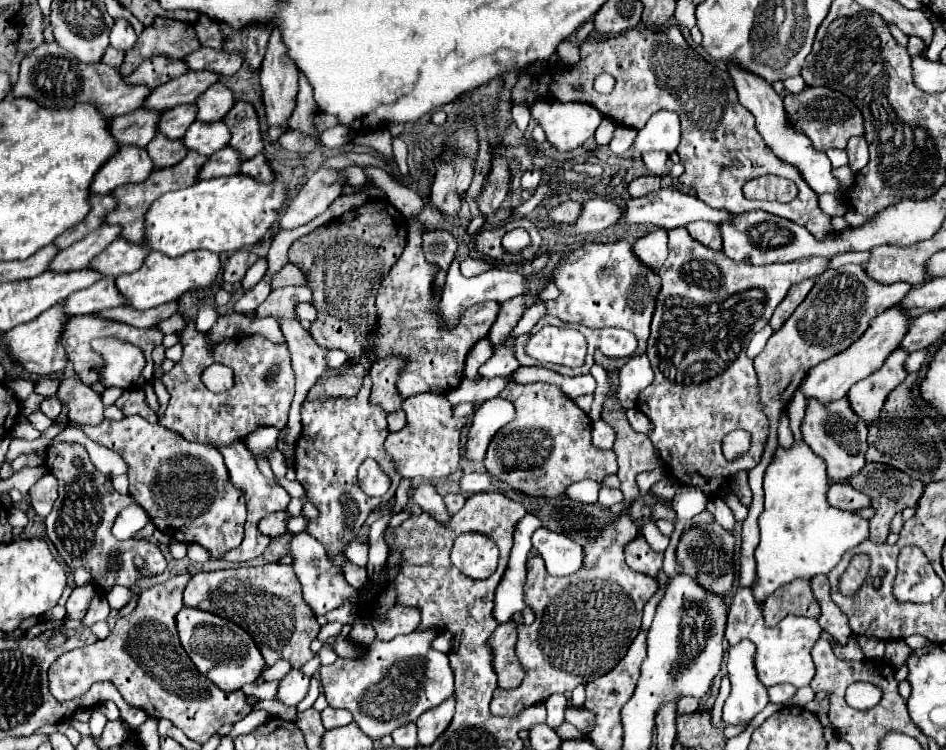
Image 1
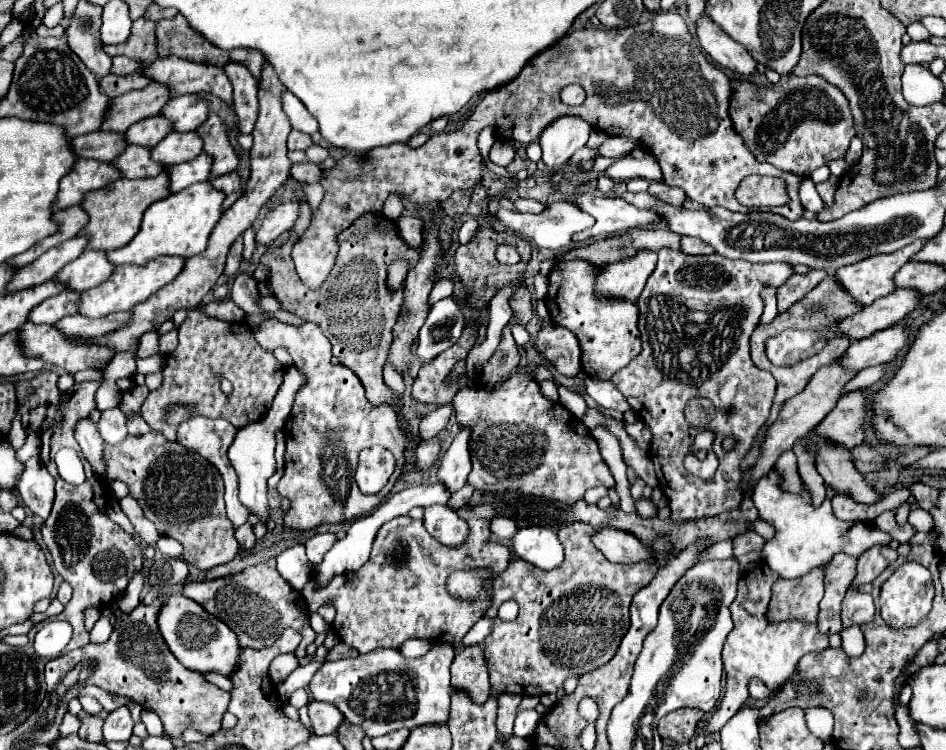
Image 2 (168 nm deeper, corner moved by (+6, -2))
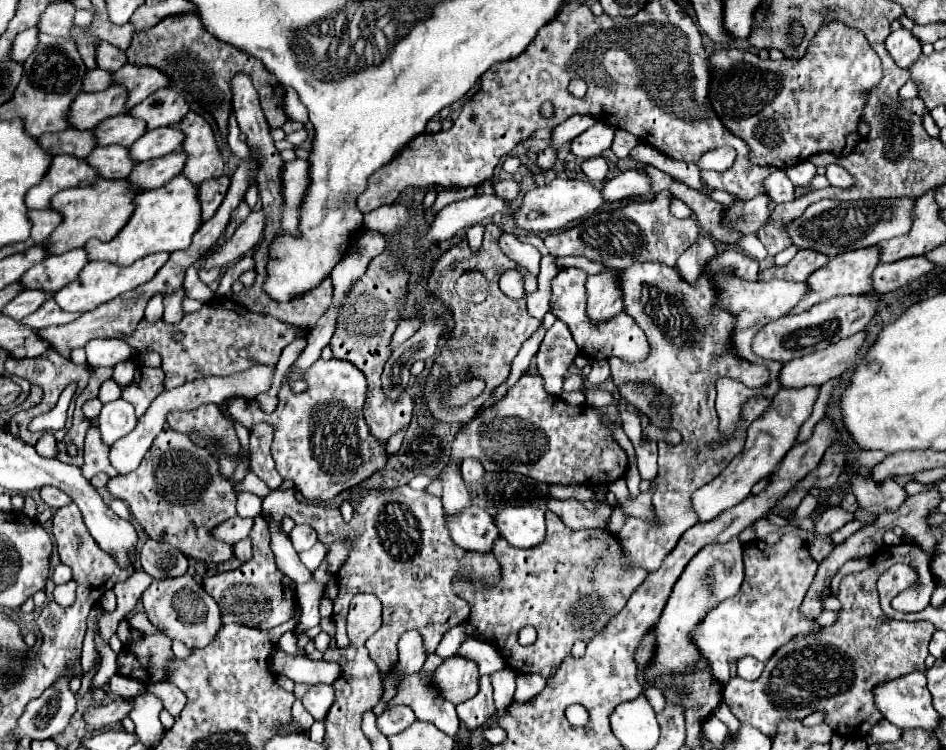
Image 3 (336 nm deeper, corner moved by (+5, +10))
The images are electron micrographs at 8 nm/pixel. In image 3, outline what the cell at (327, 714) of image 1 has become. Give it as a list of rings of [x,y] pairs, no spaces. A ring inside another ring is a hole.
[[[327,684],[311,686],[311,690],[303,696],[303,706],[315,720],[323,720],[331,704],[333,704],[333,688]]]

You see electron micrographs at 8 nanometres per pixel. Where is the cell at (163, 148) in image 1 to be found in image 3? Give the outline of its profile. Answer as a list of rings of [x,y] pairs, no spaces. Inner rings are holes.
[[[97,146],[93,150],[93,154],[89,154],[85,158],[93,168],[99,170],[99,176],[115,180],[115,178],[129,178],[129,174],[133,172],[133,166],[137,166],[137,162],[133,162],[133,158],[129,158],[129,148],[127,146]]]

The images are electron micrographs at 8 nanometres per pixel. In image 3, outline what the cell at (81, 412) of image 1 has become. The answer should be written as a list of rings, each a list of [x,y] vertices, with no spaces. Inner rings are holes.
[[[93,424],[85,436],[85,466],[81,470],[85,478],[93,478],[99,472],[105,472],[109,478],[119,476],[119,472],[109,462],[109,446],[101,440],[101,434]]]

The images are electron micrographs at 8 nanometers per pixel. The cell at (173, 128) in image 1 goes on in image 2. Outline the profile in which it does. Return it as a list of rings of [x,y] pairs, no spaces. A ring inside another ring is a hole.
[[[152,116],[146,120],[140,120],[136,124],[132,124],[126,132],[124,132],[124,140],[136,146],[144,146],[144,148],[152,148],[156,146],[168,132],[172,132],[172,126],[166,118],[160,116]]]

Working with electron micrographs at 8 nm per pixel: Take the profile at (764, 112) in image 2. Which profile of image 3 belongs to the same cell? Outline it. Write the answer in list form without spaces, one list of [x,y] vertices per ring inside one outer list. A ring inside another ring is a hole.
[[[831,22],[827,24],[825,28],[821,28],[815,38],[811,40],[809,48],[807,48],[807,54],[803,58],[783,58],[779,62],[775,60],[759,60],[759,56],[755,52],[745,52],[745,50],[737,50],[737,48],[729,48],[729,50],[719,50],[715,52],[711,58],[713,62],[713,82],[711,82],[711,104],[717,112],[717,116],[721,118],[721,122],[735,134],[739,136],[741,140],[747,142],[747,146],[751,148],[751,162],[753,164],[759,164],[759,166],[777,166],[777,168],[789,168],[789,166],[795,166],[807,158],[811,158],[813,154],[819,154],[819,152],[835,152],[835,150],[841,150],[845,146],[845,138],[851,134],[851,132],[857,132],[857,124],[859,124],[859,116],[861,116],[861,106],[863,106],[863,98],[861,98],[861,92],[863,90],[869,90],[873,88],[879,78],[881,78],[881,60],[879,56],[871,50],[869,42],[863,38],[861,32],[853,30],[853,28],[847,28],[839,22]]]

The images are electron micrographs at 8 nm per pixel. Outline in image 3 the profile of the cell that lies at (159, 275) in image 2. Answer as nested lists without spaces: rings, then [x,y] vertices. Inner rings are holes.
[[[157,252],[157,254],[149,254],[129,266],[117,266],[117,264],[111,264],[111,262],[89,262],[89,266],[85,266],[79,274],[77,280],[73,280],[71,284],[67,284],[65,288],[61,288],[57,294],[55,294],[55,302],[65,310],[65,312],[89,312],[89,310],[95,310],[99,304],[127,292],[127,290],[133,290],[145,282],[149,282],[157,270],[169,260],[169,254],[165,252]]]

